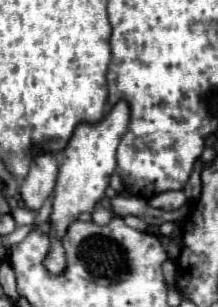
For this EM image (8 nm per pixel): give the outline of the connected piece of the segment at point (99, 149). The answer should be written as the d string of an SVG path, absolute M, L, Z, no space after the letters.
M118 102L114 108L110 108L108 116L102 122L80 124L74 130L74 136L70 138L70 142L62 154L58 182L54 188L52 214L48 220L48 230L46 230L46 236L50 238L50 250L42 262L44 268L54 276L60 276L66 270L66 252L64 252L62 240L68 234L70 224L76 222L78 216L84 212L92 214L96 210L96 206L100 204L100 200L104 198L104 192L110 184L110 176L116 168L116 148L128 128L128 116L130 114L128 114L126 102Z

